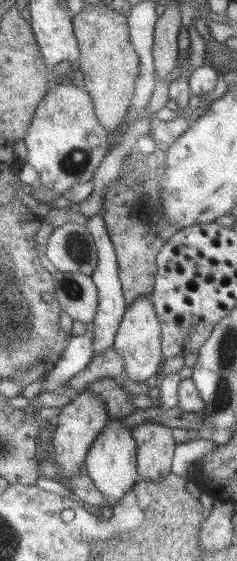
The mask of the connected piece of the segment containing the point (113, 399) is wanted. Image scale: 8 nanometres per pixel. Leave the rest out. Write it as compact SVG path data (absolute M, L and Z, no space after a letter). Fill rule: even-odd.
M103 377L94 381L90 387L83 389L85 392L93 392L101 396L108 407L111 419L121 419L133 413L135 402L131 401L134 396L121 388L113 378Z

